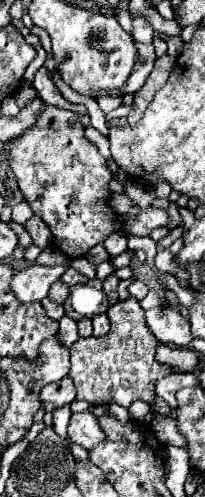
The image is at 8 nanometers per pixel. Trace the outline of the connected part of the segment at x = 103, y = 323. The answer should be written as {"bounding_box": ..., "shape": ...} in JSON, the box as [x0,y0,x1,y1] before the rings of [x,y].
{"bounding_box":[93,313,109,337],"shape":[[[105,313],[95,315],[95,317],[93,317],[93,337],[105,335],[107,329],[109,329],[109,319],[107,319],[107,315],[105,315]]]}

